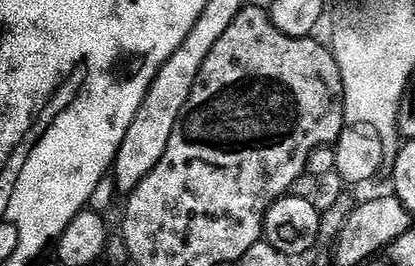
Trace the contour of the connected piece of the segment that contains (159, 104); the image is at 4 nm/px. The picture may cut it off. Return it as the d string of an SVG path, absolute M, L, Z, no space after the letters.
M206 20L202 28L191 29L180 47L166 59L161 68L157 69L154 81L151 82L146 97L142 99L142 105L138 107L138 112L130 123L130 129L126 131L122 145L118 147L118 156L112 165L112 176L119 189L133 191L135 185L154 169L156 162L160 162L178 112L184 106L188 94L194 89L194 80L198 76L200 66L223 34L222 24L210 24L210 20Z

